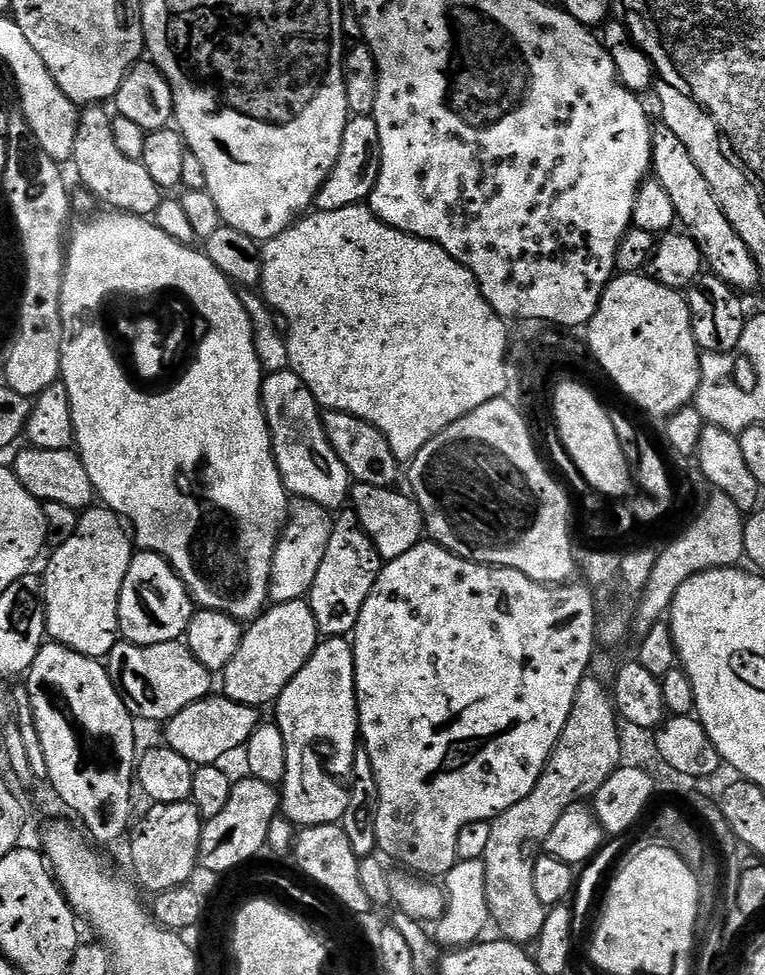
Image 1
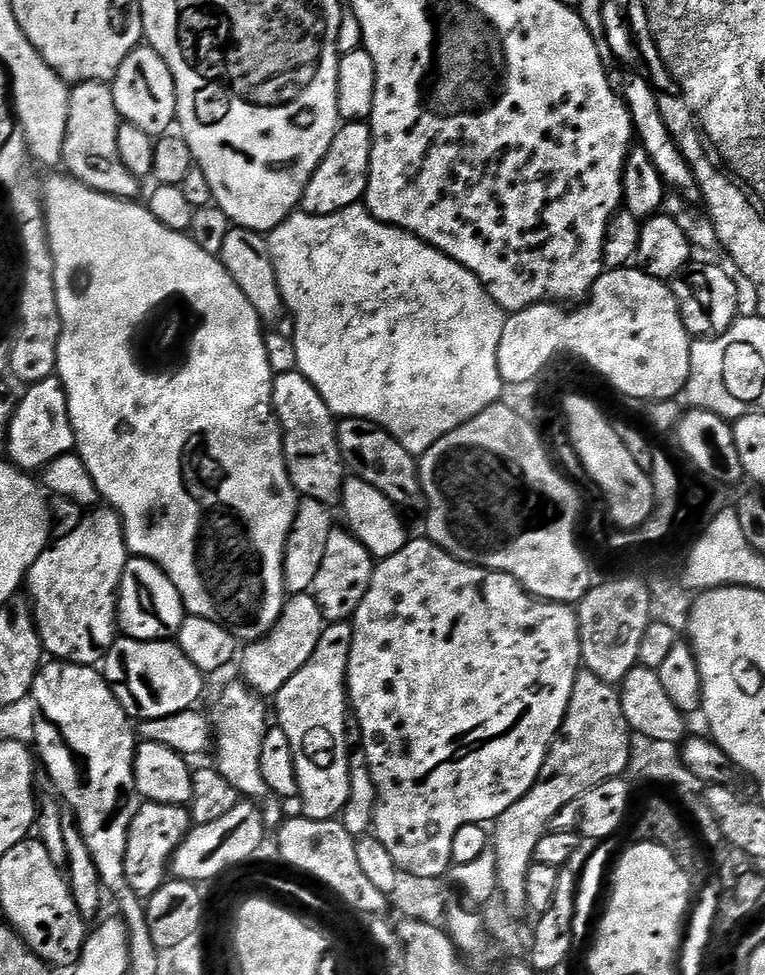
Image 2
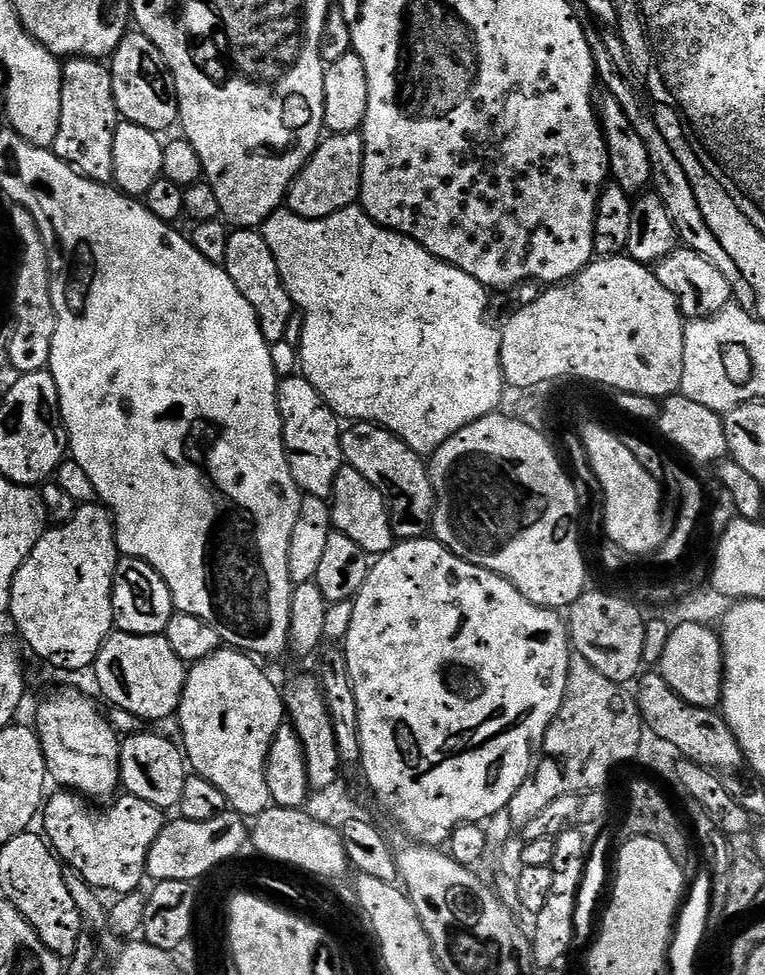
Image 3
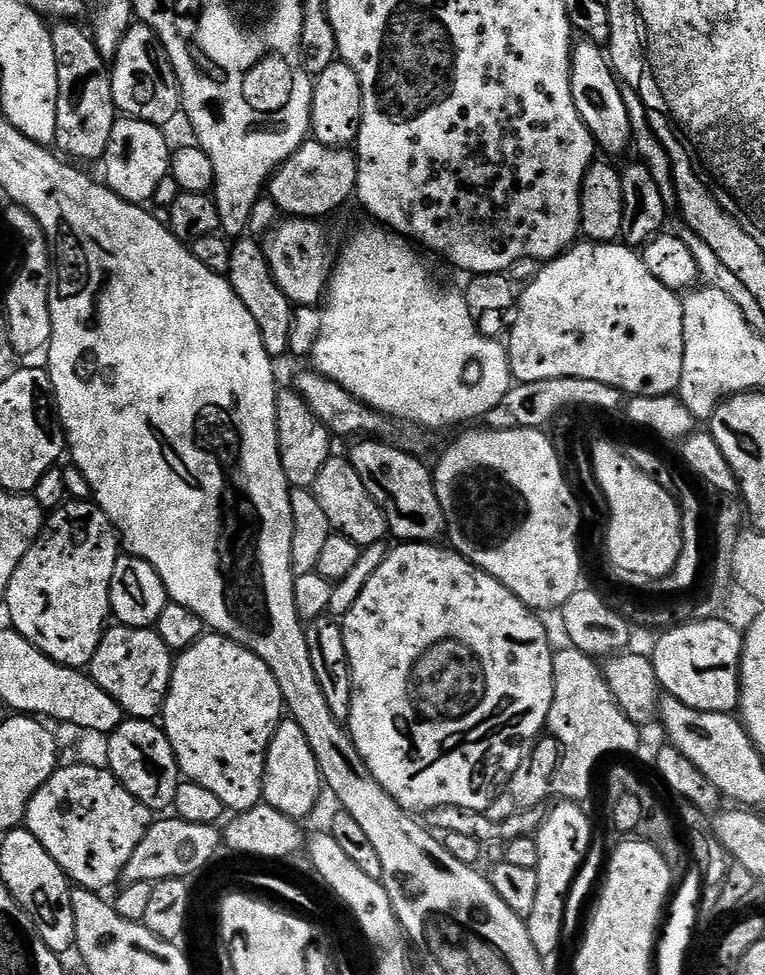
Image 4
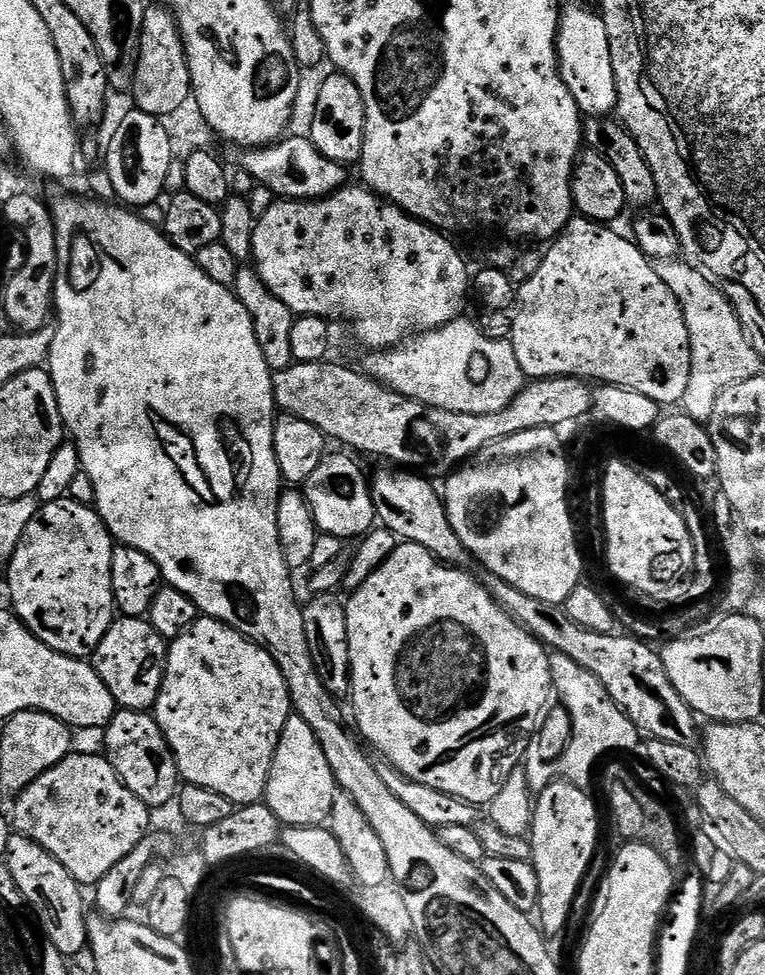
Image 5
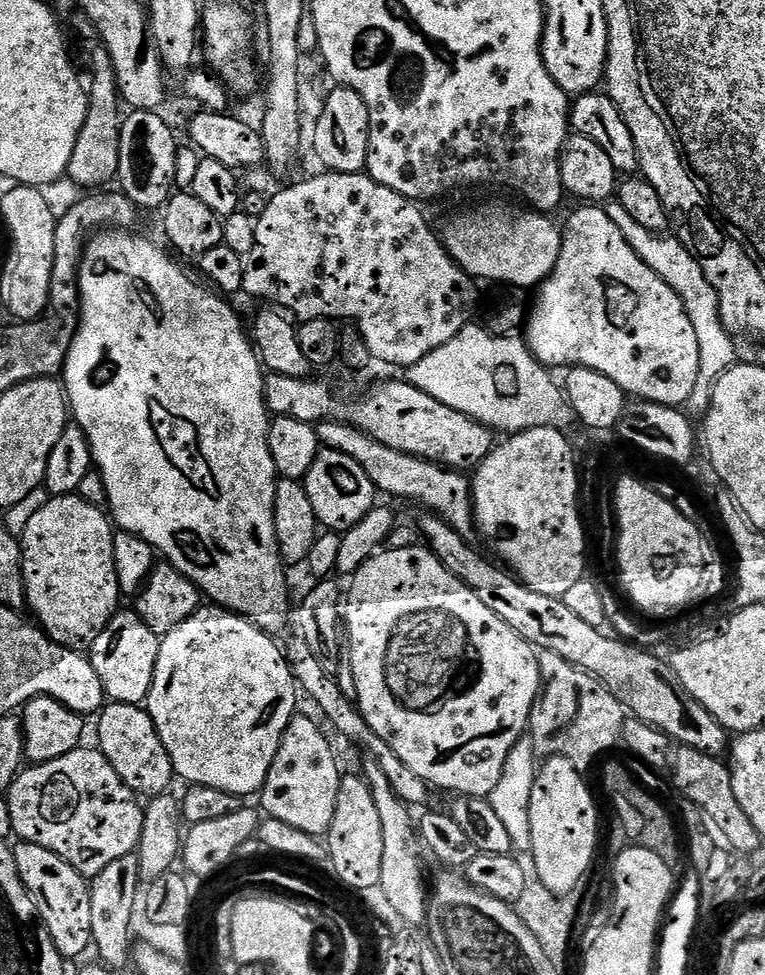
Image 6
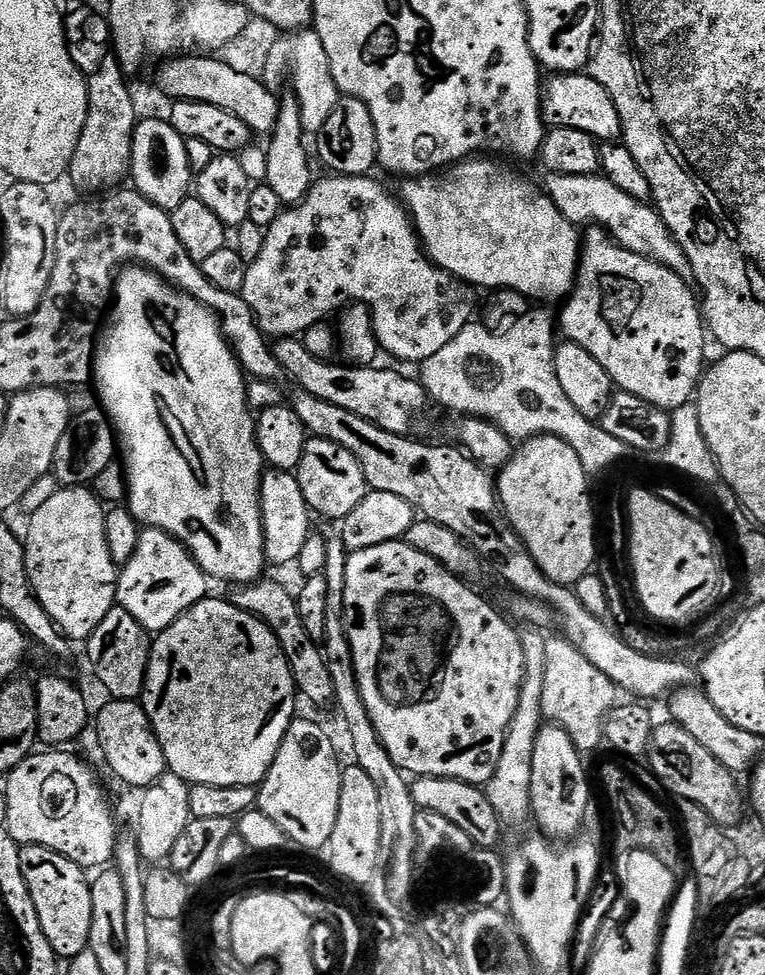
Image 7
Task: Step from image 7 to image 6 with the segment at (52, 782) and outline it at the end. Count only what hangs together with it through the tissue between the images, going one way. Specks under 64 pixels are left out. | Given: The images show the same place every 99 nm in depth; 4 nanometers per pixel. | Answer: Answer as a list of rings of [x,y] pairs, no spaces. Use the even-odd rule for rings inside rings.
[[[81,746],[45,764],[25,767],[6,793],[13,833],[20,835],[23,843],[42,846],[58,854],[58,858],[70,862],[85,878],[97,876],[110,862],[118,862],[118,858],[133,855],[140,847],[144,821],[144,808],[139,804],[137,793],[131,792],[126,782],[118,778],[118,770],[110,766],[104,753],[92,748]]]

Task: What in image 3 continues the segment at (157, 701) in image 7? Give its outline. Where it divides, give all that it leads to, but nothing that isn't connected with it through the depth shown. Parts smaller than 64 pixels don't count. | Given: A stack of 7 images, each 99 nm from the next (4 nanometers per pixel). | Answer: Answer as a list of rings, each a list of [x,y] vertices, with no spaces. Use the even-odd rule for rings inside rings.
[[[227,646],[221,647],[219,652],[215,652],[206,657],[205,660],[195,661],[195,663],[187,669],[184,694],[180,699],[180,707],[178,709],[180,732],[184,735],[184,740],[182,739],[182,748],[186,753],[186,759],[190,765],[191,771],[197,776],[206,778],[206,782],[214,782],[214,786],[218,786],[218,790],[222,790],[222,794],[226,794],[229,809],[245,818],[255,818],[262,815],[268,808],[273,807],[270,786],[266,786],[266,762],[268,761],[268,751],[274,742],[274,734],[286,720],[286,709],[281,689],[278,686],[276,689],[275,682],[255,663],[259,664],[249,653],[241,652]]]

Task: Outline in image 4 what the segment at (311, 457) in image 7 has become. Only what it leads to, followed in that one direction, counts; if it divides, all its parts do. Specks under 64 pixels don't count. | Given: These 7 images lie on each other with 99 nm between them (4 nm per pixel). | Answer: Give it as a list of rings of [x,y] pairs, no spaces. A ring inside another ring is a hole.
[[[333,455],[326,462],[326,466],[322,468],[316,479],[314,495],[322,514],[339,535],[350,538],[361,546],[385,539],[384,513],[366,490],[362,478],[358,478],[358,470],[354,470],[354,466],[343,455]]]

